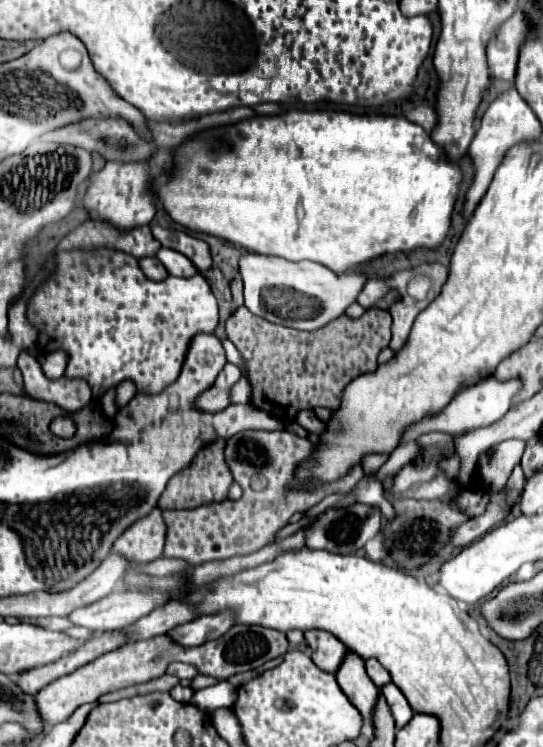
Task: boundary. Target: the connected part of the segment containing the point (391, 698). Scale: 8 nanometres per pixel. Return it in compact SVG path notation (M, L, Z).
M388 683L386 687L382 687L382 693L384 693L384 697L386 697L386 701L388 701L390 709L392 709L392 715L396 719L396 727L402 729L414 715L412 707L408 705L404 693L394 683Z

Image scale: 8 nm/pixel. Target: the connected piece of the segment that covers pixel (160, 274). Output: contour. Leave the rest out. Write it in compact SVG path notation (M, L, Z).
M144 257L144 259L140 259L140 267L142 267L142 271L146 273L148 279L166 279L168 277L166 267L156 257Z

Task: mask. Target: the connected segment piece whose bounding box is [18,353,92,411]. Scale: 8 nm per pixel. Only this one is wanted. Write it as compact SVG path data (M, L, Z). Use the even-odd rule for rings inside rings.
M20 353L18 369L22 371L26 393L34 399L50 401L62 407L64 411L80 411L92 401L92 391L86 381L68 379L68 377L48 379L40 363L26 353Z

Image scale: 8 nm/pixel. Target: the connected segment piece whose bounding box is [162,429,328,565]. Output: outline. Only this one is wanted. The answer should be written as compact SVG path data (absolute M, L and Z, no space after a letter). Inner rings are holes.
M256 429L252 431L252 441L236 441L236 445L226 445L224 459L232 471L234 481L242 487L242 497L238 501L220 501L220 503L206 503L196 509L186 511L162 511L162 519L166 523L166 543L164 543L164 555L166 557L180 557L186 559L190 565L206 563L206 561L218 561L228 559L234 555L248 555L254 553L270 543L274 543L274 533L282 529L288 519L294 513L304 513L310 507L314 507L318 501L328 497L328 485L322 487L322 491L314 493L286 493L286 485L294 479L294 469L300 461L308 459L314 451L314 445L306 437L298 437L296 433L290 433L286 429L278 431L264 431Z

